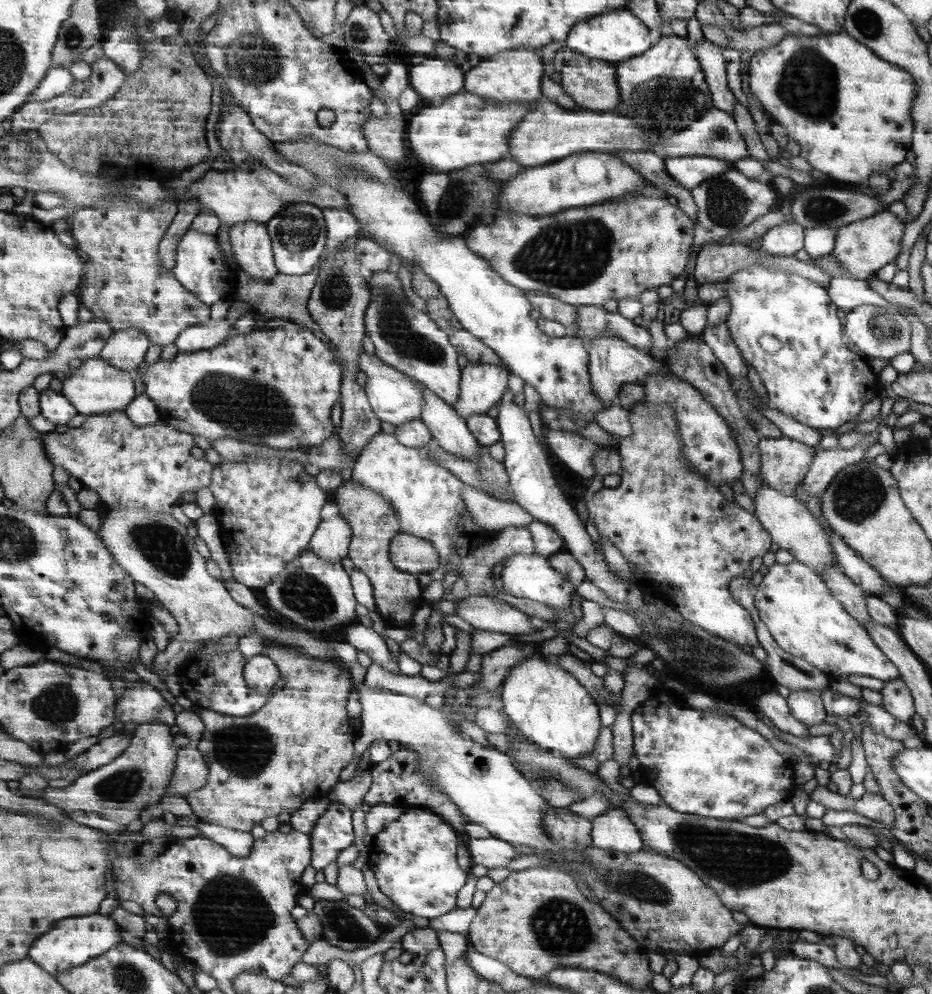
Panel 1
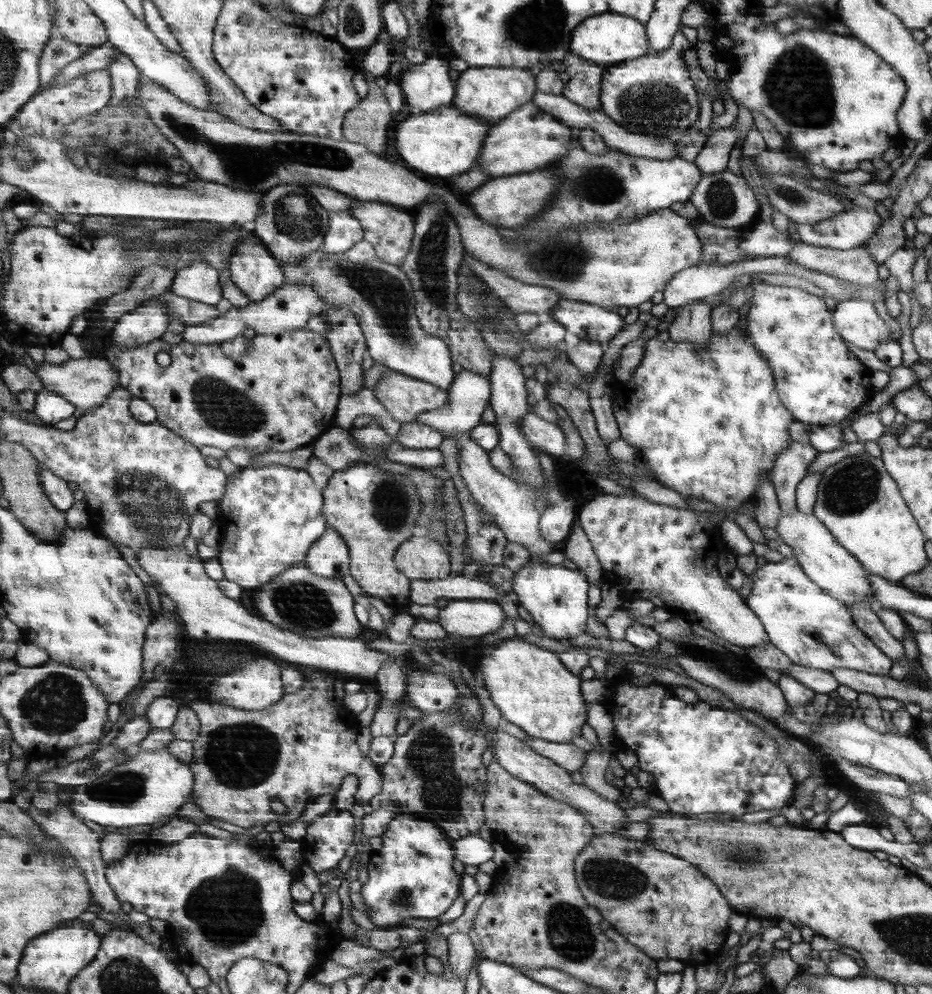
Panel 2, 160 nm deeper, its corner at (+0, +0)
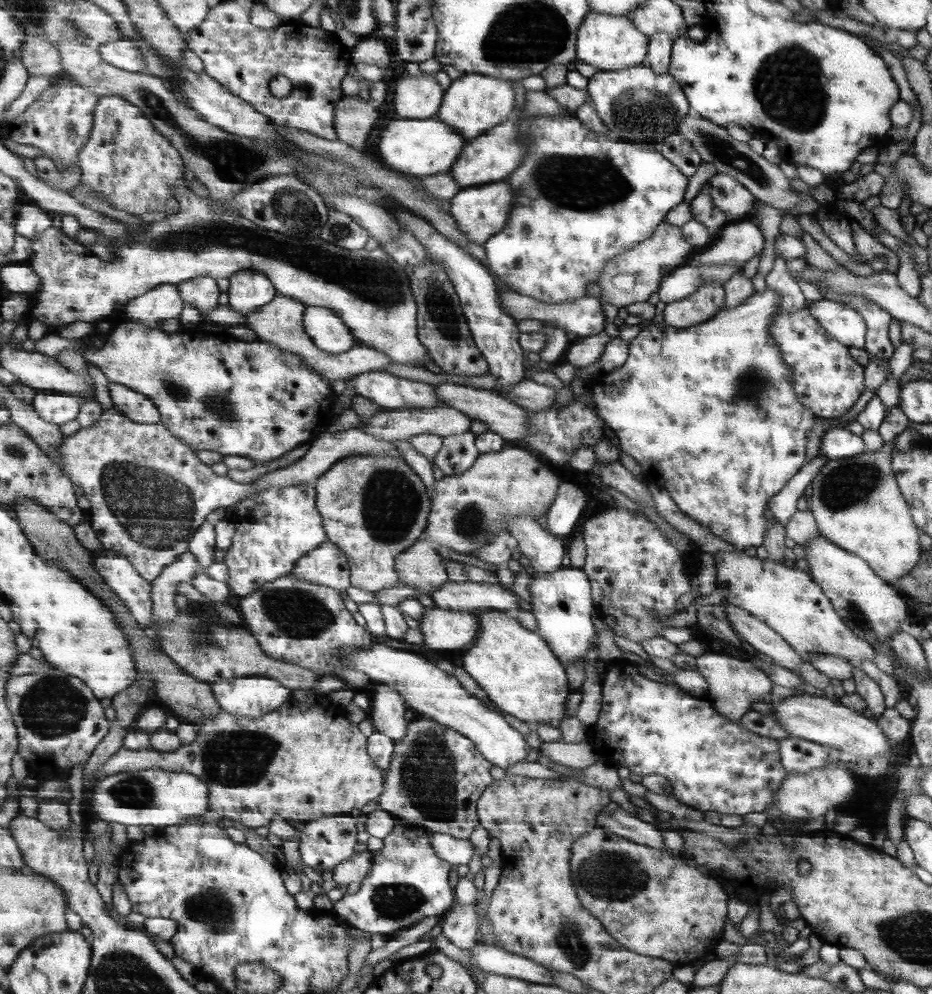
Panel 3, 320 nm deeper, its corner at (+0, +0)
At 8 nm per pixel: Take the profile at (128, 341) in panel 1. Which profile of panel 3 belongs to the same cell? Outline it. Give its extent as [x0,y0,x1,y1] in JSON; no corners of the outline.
[125,284,185,328]

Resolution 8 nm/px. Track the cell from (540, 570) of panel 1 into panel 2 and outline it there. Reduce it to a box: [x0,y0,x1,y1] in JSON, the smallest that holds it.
[512,561,587,646]

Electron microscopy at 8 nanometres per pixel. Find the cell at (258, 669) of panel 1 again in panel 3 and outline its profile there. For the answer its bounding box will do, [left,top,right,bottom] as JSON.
[212,676,293,718]

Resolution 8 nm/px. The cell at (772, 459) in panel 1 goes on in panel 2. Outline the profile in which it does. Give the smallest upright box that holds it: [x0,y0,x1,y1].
[613,328,817,512]

